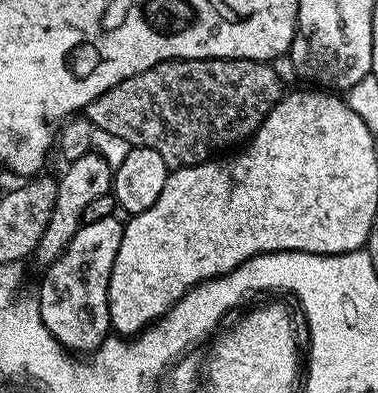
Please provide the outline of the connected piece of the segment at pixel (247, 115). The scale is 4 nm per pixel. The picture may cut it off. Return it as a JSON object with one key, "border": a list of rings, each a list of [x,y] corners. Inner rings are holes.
{"border":[[[168,59],[151,69],[143,69],[143,73],[135,73],[135,77],[127,77],[127,81],[119,81],[119,85],[107,89],[95,101],[88,103],[85,106],[83,115],[84,118],[93,122],[94,128],[109,130],[114,135],[123,137],[123,140],[129,142],[131,147],[155,149],[159,153],[159,157],[163,157],[163,161],[170,169],[199,165],[200,163],[206,163],[208,159],[214,158],[218,153],[228,152],[230,149],[244,144],[257,134],[259,125],[265,120],[267,113],[271,113],[273,106],[283,97],[281,75],[273,67],[276,66],[272,62],[255,59]]]}

